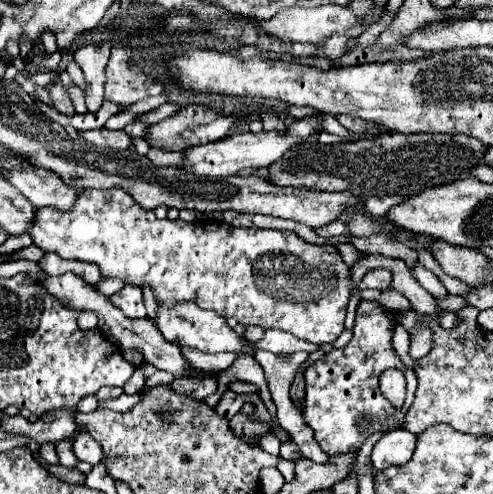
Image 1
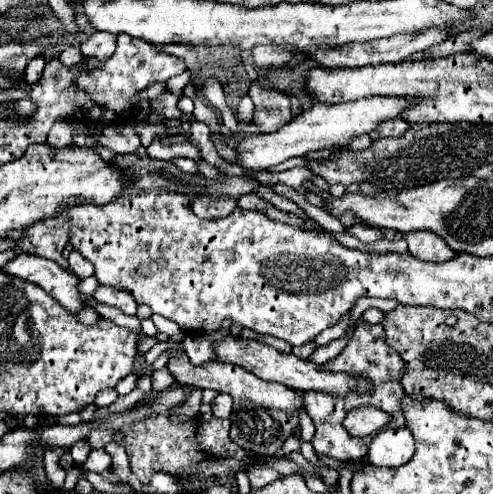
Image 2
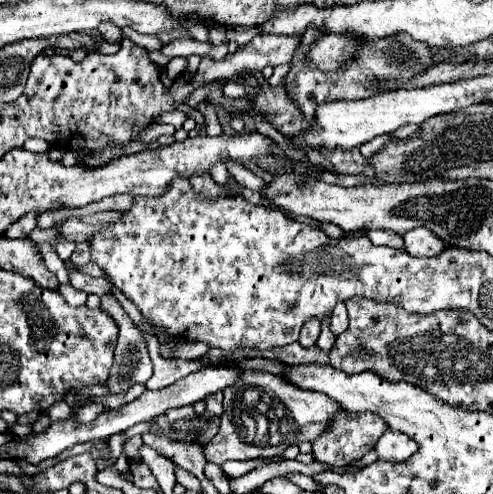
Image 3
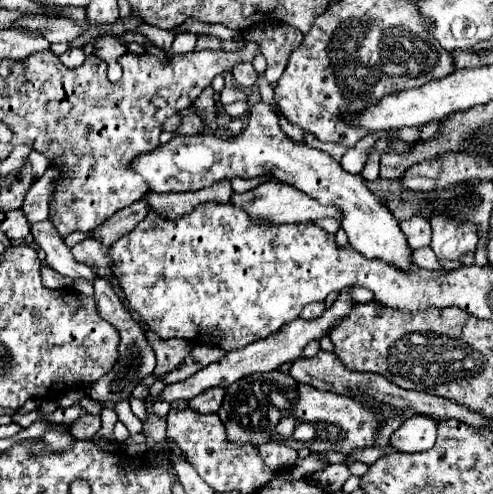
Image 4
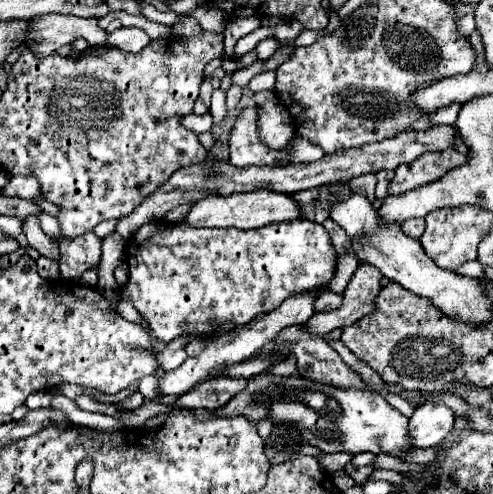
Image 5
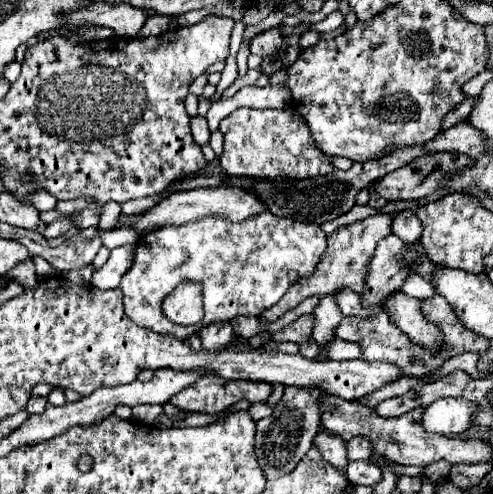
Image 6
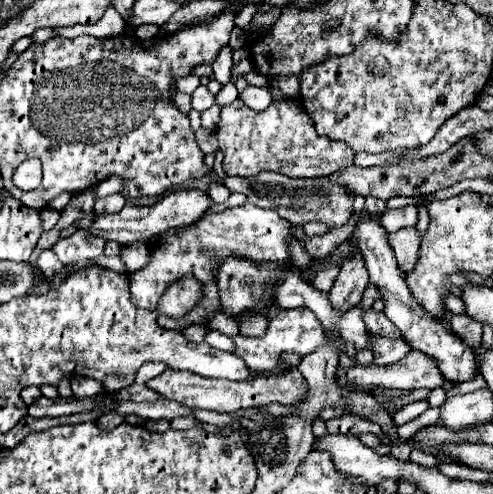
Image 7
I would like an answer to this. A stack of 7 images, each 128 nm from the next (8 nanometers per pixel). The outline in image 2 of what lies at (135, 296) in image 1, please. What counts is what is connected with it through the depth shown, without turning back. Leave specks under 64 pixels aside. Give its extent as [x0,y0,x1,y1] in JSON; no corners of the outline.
[94,286,136,316]

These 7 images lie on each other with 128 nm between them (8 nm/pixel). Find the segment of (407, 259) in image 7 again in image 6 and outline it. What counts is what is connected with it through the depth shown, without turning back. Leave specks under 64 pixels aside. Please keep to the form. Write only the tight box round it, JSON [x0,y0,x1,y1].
[360,234,408,306]

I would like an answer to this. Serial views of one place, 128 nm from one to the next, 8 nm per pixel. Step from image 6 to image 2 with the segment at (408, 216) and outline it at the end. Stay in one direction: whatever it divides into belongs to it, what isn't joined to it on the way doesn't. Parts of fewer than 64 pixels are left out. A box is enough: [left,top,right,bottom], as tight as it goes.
[404,230,456,262]

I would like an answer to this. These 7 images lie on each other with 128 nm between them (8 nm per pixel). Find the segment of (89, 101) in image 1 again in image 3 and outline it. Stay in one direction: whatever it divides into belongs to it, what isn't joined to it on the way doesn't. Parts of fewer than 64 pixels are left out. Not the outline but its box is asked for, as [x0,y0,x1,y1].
[98,22,122,44]

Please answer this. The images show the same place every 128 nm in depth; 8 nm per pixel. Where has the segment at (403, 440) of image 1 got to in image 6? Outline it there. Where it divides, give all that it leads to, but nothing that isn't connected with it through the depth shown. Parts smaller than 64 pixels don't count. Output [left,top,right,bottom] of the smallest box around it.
[422,398,476,436]

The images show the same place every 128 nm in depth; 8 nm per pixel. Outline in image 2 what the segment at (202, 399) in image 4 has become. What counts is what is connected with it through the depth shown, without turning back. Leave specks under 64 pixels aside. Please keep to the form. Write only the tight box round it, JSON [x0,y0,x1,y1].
[212,394,232,418]

